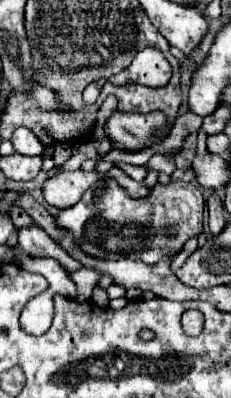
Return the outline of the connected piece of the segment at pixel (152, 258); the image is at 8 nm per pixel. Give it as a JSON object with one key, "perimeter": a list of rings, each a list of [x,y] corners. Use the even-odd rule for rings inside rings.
{"perimeter":[[[103,178],[97,180],[75,206],[61,210],[55,224],[59,224],[61,230],[67,230],[87,256],[99,260],[129,256],[143,260],[145,264],[157,264],[161,258],[175,256],[189,238],[203,232],[203,206],[205,200],[193,184],[157,184],[151,196],[131,200],[115,180]]]}

